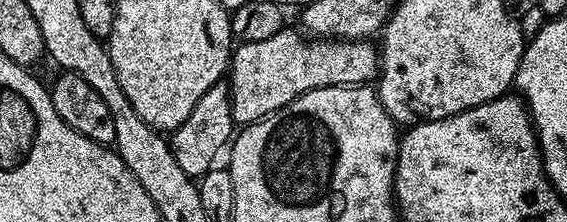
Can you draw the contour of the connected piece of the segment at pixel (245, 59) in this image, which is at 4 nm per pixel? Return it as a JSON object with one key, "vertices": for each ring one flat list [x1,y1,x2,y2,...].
{"vertices":[[280,29,271,39,262,39,259,43,240,42,232,50,227,84,234,126,244,127,262,121,312,89,332,85,365,87,378,76,379,49,372,40,306,39,294,29]]}

